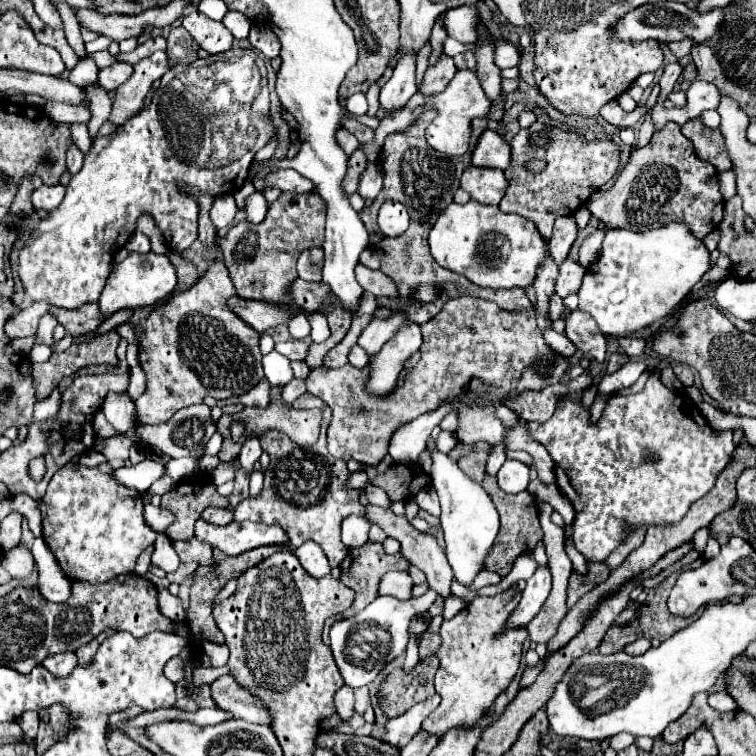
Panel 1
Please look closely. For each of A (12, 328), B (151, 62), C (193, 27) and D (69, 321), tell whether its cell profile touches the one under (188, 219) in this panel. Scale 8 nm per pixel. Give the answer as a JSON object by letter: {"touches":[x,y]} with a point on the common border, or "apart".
{"A":{"touches":[45,301]},"B":{"touches":[130,117]},"C":{"touches":[220,52]},"D":{"touches":[76,307]}}

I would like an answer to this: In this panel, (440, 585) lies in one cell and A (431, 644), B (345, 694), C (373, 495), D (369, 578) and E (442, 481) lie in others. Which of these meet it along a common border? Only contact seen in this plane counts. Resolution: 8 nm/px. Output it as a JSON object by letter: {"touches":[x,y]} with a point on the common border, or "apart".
{"A":"apart","B":"apart","C":{"touches":[379,506]},"D":{"touches":[405,558]},"E":{"touches":[448,562]}}

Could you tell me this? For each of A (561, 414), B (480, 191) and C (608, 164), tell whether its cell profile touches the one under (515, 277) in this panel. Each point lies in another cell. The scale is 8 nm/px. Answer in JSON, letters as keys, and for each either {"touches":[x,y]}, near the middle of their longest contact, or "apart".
{"A":"apart","B":{"touches":[484,204]},"C":{"touches":[523,216]}}

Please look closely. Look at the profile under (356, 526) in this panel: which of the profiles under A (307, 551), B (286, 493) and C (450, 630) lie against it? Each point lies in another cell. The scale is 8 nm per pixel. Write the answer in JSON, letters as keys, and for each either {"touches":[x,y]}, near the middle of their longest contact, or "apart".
{"A":"apart","B":{"touches":[341,526]},"C":"apart"}

